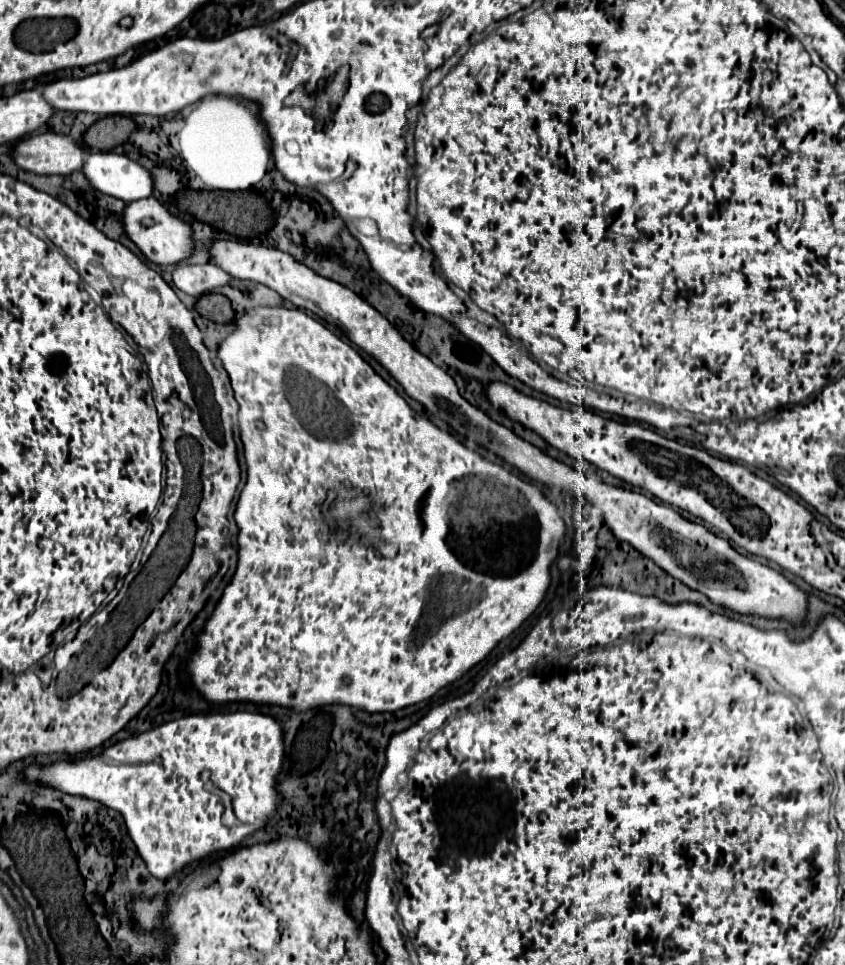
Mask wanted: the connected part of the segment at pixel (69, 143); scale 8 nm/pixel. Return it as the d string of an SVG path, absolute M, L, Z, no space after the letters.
M44 133L32 135L16 145L12 157L18 167L40 175L70 175L80 171L88 149L70 135Z

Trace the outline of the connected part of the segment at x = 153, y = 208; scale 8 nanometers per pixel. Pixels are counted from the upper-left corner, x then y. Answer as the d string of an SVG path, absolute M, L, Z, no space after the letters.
M156 197L128 203L124 211L124 229L128 237L140 247L140 251L158 265L178 265L194 251L194 231L190 223L180 219L178 215L172 215Z

